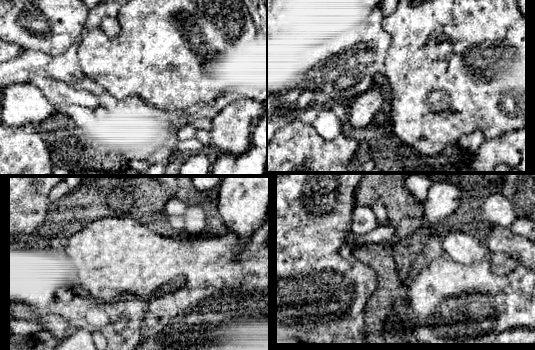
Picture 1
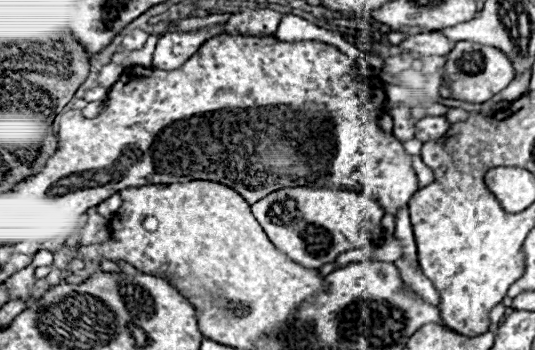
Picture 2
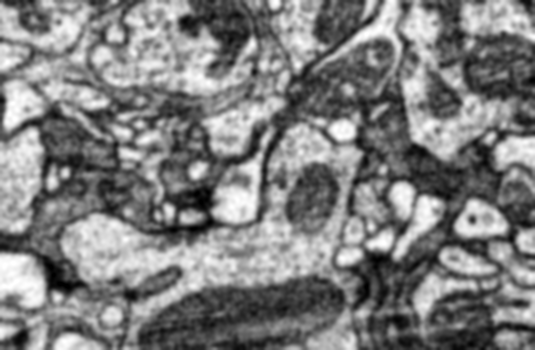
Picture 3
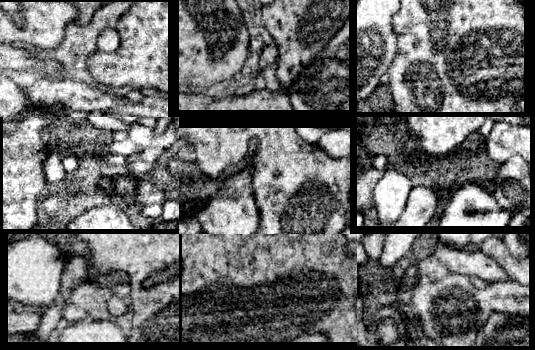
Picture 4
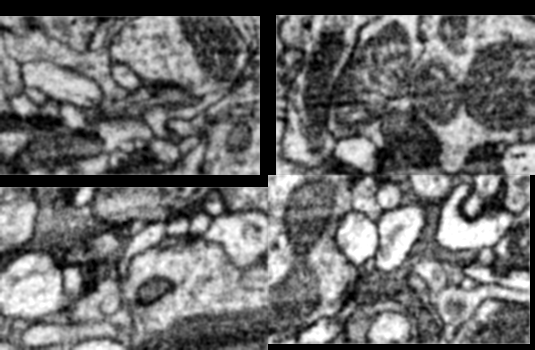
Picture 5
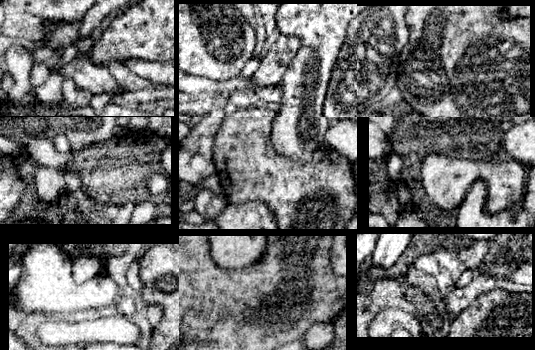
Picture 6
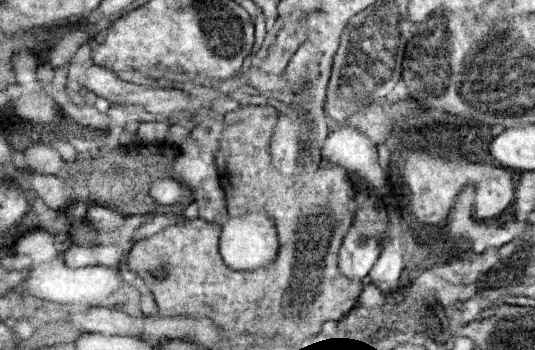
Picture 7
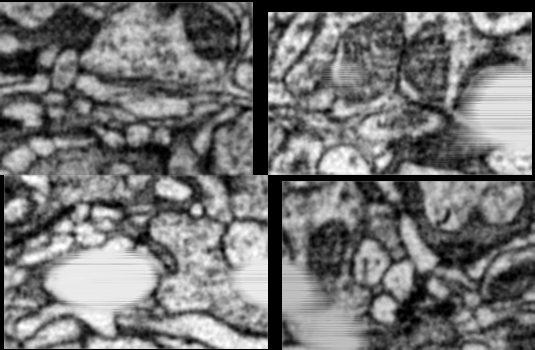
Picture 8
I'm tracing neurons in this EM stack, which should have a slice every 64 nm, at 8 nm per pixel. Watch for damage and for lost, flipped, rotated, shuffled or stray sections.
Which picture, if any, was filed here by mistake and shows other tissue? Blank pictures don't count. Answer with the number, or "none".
2

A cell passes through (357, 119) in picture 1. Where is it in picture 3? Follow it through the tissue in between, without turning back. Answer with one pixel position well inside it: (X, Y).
(376, 112)

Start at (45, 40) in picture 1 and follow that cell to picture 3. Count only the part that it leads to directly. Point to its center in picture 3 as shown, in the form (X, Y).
(52, 26)

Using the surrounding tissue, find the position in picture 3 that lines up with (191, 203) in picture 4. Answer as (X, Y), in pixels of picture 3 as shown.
(198, 192)

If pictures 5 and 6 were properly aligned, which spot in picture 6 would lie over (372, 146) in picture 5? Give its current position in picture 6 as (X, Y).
(376, 125)

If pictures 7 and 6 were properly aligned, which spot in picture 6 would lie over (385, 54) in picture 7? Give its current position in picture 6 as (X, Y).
(380, 59)

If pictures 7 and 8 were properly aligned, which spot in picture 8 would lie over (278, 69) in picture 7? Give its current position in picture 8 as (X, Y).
(275, 81)

